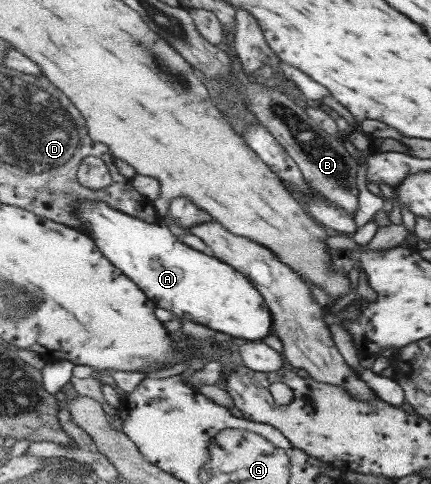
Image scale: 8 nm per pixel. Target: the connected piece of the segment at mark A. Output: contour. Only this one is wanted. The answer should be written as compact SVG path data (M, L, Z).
M90 201L78 206L77 216L85 224L85 230L84 228L81 230L92 237L106 258L138 283L138 286L154 299L158 307L172 310L177 316L217 332L248 341L259 341L260 338L266 338L274 332L273 313L254 283L237 267L230 266L230 263L224 259L216 258L210 251L194 250L188 244L184 244L181 238L174 236L164 218L161 217L156 222L146 222L130 214L124 214L120 210L114 210L106 202Z

